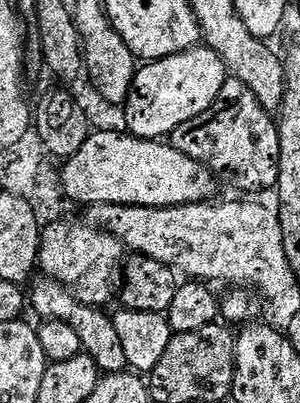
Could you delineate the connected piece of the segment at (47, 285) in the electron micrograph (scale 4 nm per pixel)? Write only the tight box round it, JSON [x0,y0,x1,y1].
[32,277,129,374]

